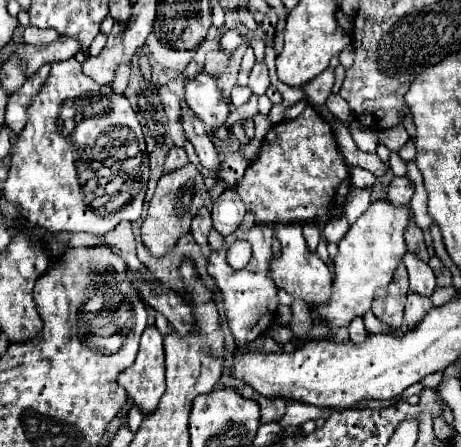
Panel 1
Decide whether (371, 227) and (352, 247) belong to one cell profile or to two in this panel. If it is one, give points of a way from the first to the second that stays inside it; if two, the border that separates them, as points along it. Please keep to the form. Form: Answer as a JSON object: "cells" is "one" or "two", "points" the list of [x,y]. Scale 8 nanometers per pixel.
{"cells":"one","points":[[366,238]]}

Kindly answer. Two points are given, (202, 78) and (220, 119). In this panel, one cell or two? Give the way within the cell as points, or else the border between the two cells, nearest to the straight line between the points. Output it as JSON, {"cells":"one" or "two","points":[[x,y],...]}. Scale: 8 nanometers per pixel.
{"cells":"one","points":[[209,91],[215,109],[220,118]]}

